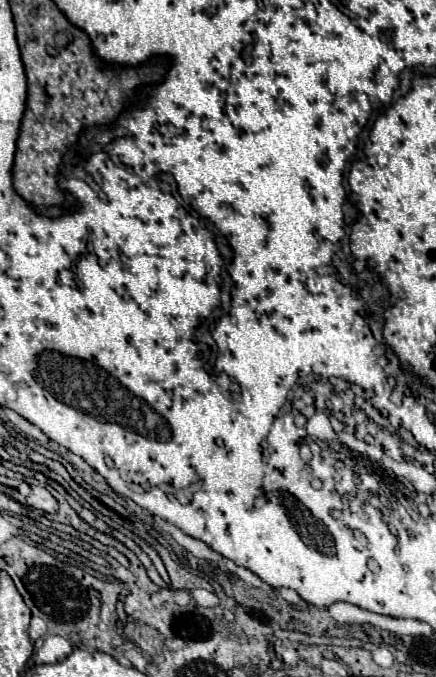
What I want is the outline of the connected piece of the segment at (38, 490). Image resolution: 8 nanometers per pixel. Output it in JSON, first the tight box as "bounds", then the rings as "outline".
{"bounds":[26,486,58,512],"outline":[[[32,486],[32,492],[26,496],[28,506],[42,510],[42,512],[56,512],[58,510],[58,502],[56,498],[44,488],[44,486]]]}

